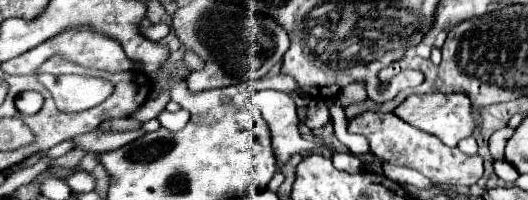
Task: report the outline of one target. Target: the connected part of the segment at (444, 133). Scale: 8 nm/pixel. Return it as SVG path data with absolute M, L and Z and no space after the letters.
M420 94L420 96L408 96L396 110L402 120L410 122L414 128L426 130L434 136L438 136L446 146L456 146L462 138L472 136L476 122L472 118L472 102L466 94Z

